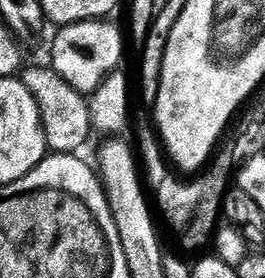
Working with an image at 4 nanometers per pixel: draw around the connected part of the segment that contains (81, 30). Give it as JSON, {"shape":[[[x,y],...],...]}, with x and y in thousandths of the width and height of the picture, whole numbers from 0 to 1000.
{"shape":[[[351,72],[340,79],[283,79],[279,86],[264,86],[260,94],[223,97],[223,104],[215,104],[208,115],[215,122],[211,140],[204,140],[196,151],[196,212],[189,212],[189,234],[196,248],[226,263],[226,270],[234,273],[234,288],[249,288],[260,302],[268,302],[268,309],[279,313],[279,320],[287,320],[294,335],[313,338],[321,345],[340,345],[355,327],[362,327],[362,320],[370,320],[370,313],[381,309],[381,302],[389,302],[389,295],[396,295],[396,288],[411,281],[419,266],[442,263],[449,237],[438,234],[449,230],[453,205],[460,205],[468,194],[472,126],[460,119],[460,108],[460,126],[453,126],[449,101],[438,97],[430,83],[423,83],[423,72]]]}

